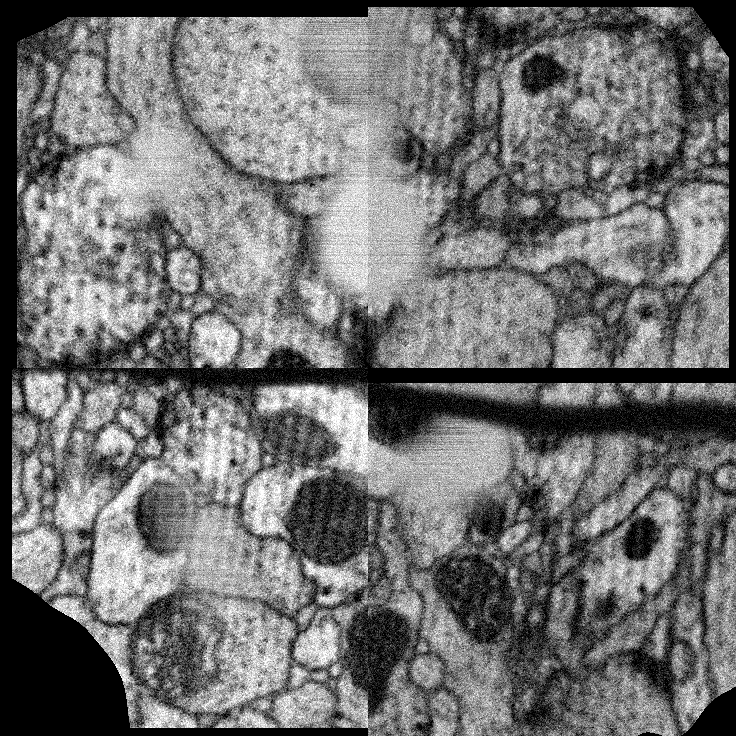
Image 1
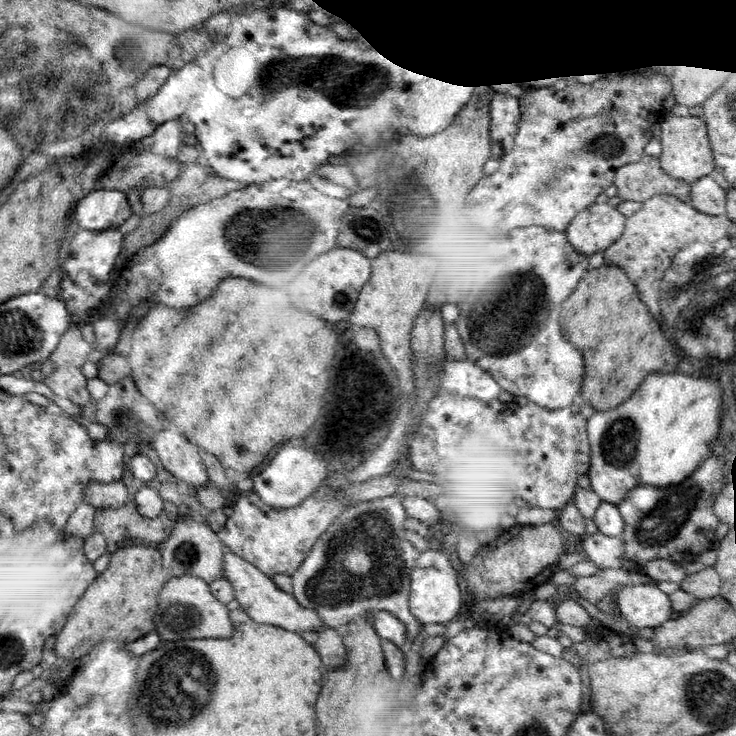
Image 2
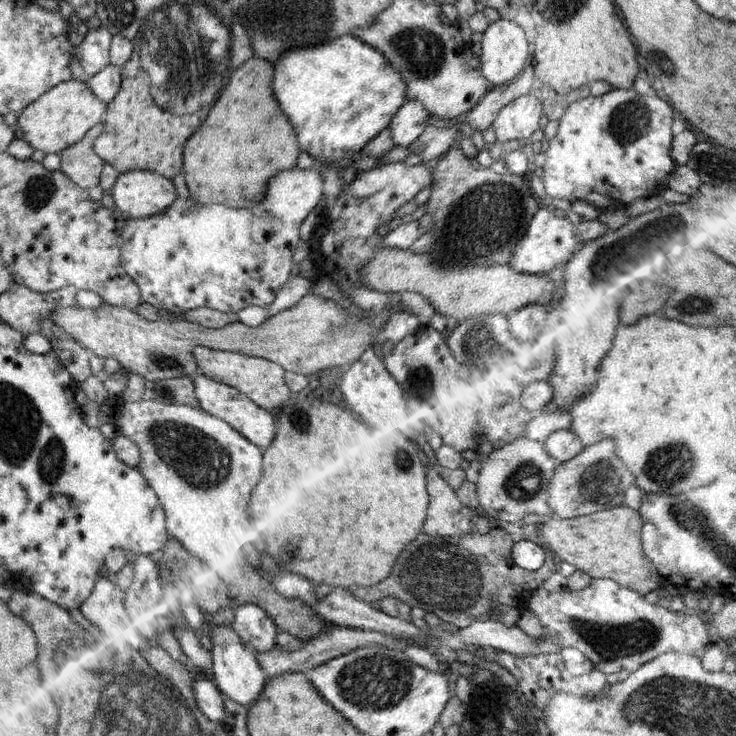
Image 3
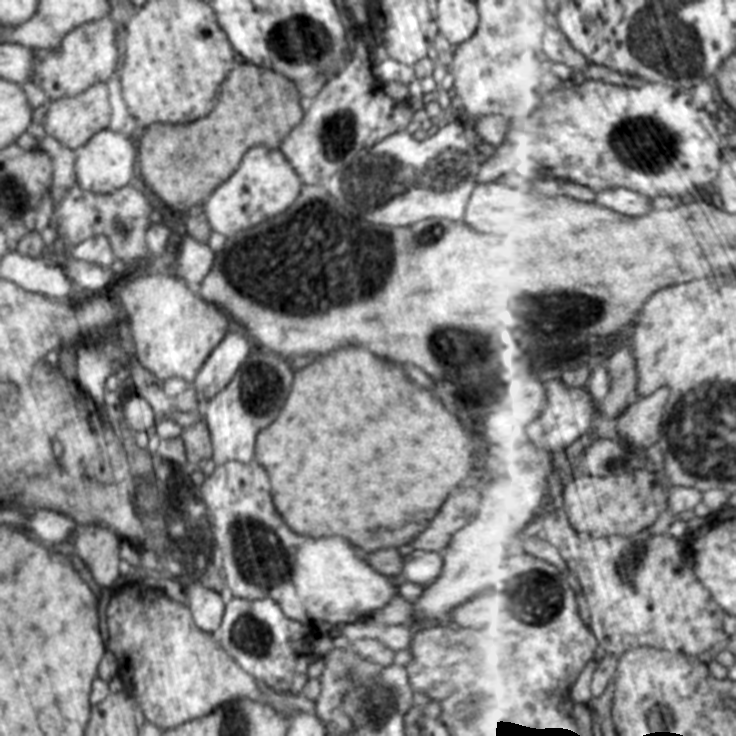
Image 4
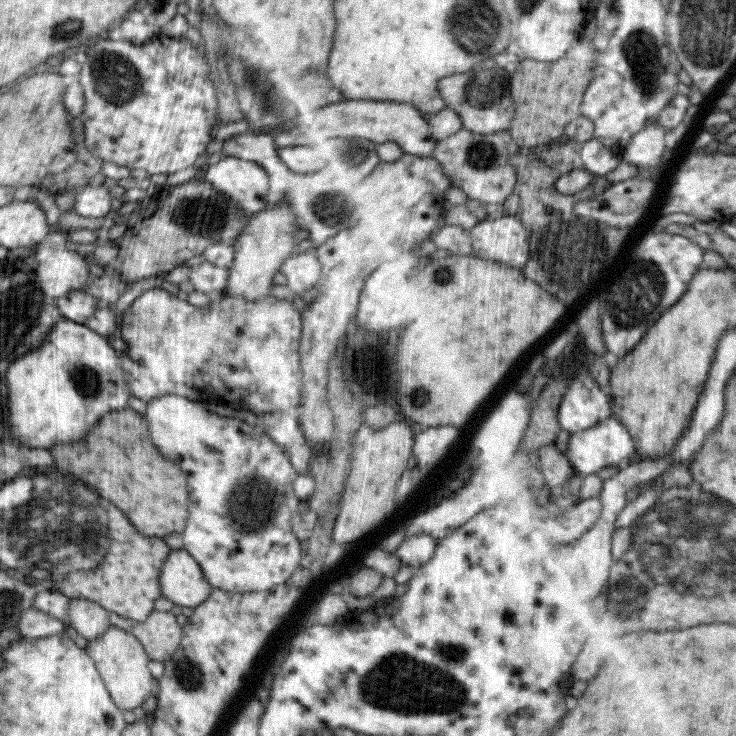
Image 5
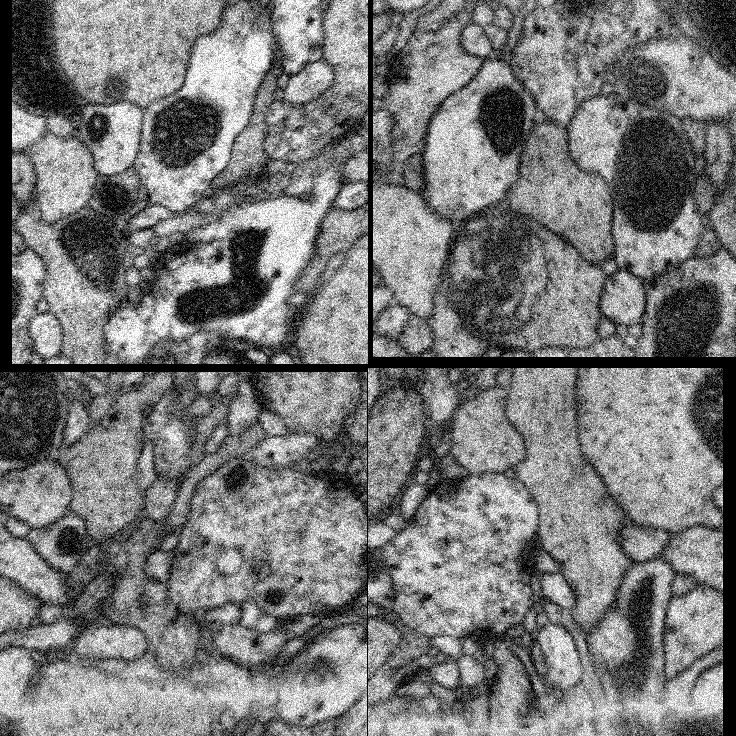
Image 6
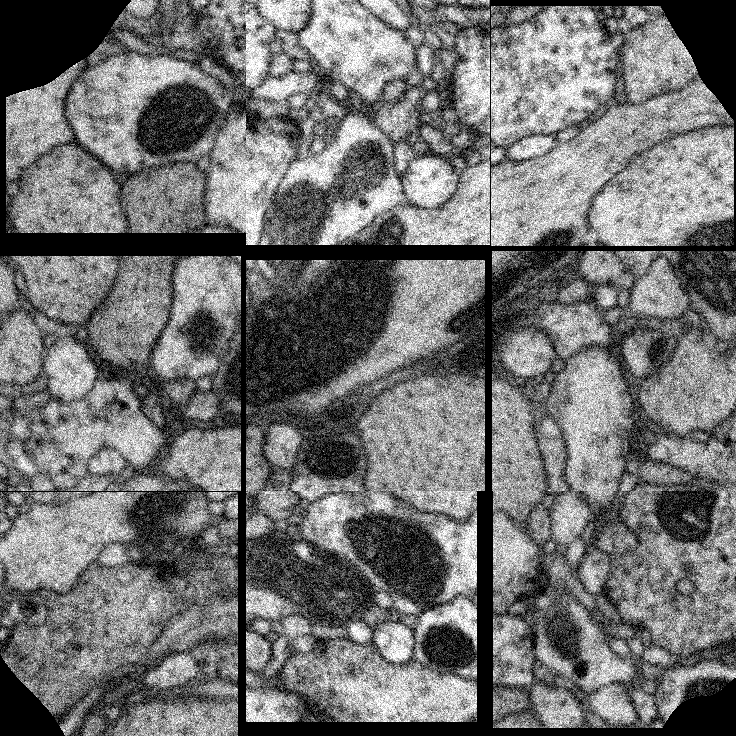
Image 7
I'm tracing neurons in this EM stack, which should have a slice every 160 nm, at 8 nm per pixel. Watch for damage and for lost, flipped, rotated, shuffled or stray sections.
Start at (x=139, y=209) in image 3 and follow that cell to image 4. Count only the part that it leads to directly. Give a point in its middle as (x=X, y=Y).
(x=105, y=164)

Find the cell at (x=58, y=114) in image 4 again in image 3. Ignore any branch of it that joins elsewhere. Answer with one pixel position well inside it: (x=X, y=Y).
(x=79, y=161)

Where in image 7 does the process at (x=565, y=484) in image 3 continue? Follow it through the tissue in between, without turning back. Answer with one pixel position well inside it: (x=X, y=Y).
(x=657, y=292)

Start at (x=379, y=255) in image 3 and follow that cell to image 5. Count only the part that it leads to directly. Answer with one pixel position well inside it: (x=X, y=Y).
(x=266, y=241)

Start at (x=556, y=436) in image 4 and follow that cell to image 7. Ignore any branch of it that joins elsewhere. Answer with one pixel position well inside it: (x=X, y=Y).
(x=572, y=328)

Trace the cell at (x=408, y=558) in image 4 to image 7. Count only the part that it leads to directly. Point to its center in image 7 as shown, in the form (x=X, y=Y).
(x=569, y=514)

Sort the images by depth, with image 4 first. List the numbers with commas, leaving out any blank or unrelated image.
4, 7, 1, 6, 2, 5, 3

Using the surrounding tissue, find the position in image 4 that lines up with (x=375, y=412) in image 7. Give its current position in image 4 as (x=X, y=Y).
(x=321, y=377)

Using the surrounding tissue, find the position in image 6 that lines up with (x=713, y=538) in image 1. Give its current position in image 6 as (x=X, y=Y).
(x=327, y=248)

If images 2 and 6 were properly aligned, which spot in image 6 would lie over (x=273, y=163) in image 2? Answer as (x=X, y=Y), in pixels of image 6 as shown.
(x=208, y=210)

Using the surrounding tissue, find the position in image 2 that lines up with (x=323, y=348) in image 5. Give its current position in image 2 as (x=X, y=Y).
(x=399, y=424)

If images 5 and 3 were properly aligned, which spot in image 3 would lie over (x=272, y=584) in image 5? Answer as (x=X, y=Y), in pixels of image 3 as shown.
(x=140, y=281)

